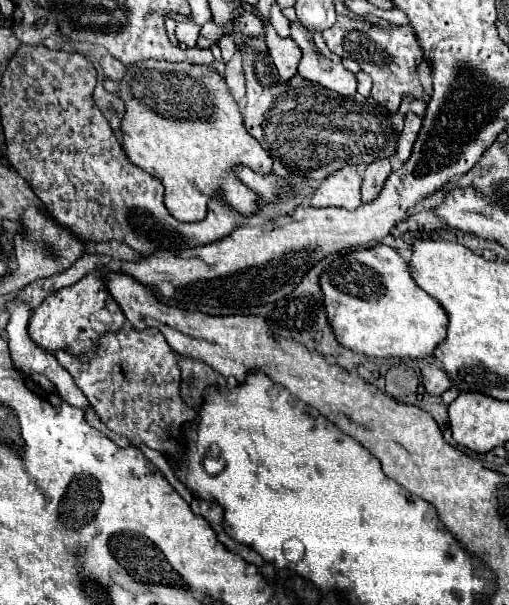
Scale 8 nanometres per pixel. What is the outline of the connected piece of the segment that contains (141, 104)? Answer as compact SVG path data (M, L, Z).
M138 62L118 82L104 80L104 88L108 92L122 92L126 112L120 130L124 134L122 148L126 158L164 186L164 206L176 220L202 220L206 216L206 202L216 190L222 190L228 204L240 214L256 210L258 196L242 182L230 182L228 172L232 166L244 164L258 174L268 174L272 158L246 132L238 104L214 68Z

